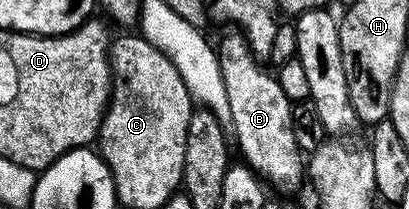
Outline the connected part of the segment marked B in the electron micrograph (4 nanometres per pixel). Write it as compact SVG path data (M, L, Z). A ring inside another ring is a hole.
M238 37L234 51L217 52L220 73L227 87L233 119L232 135L238 138L245 166L278 191L294 191L304 183L304 153L298 147L292 125L291 100L280 89L277 78L265 71L250 51L245 38Z

